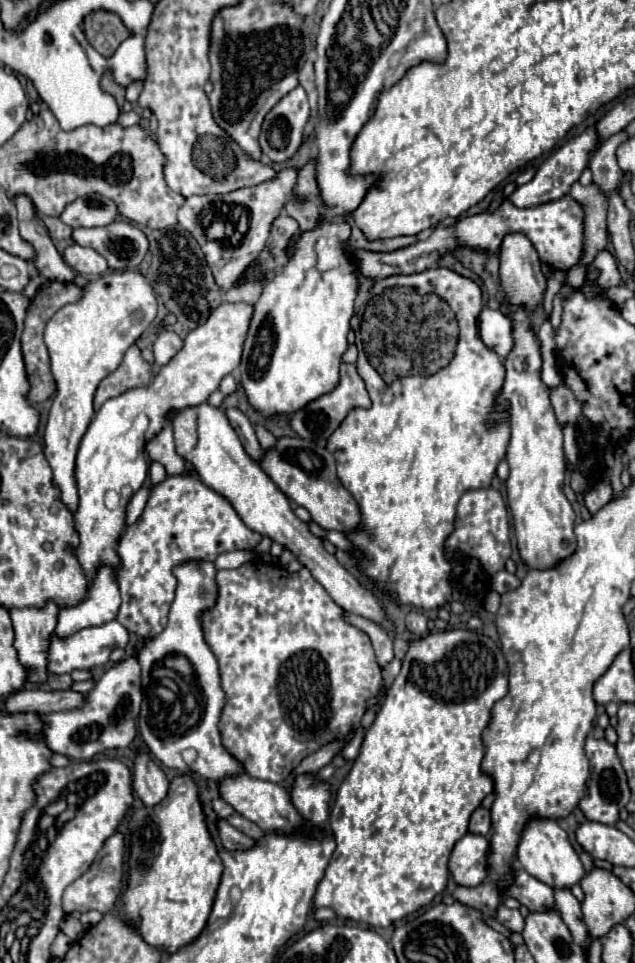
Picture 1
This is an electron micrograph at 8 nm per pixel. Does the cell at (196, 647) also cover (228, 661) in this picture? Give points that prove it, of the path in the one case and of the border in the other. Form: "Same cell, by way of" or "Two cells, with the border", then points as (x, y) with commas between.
Two cells, with the border (215, 602), (213, 608), (203, 612), (201, 624), (205, 642), (207, 642), (217, 659), (221, 686), (224, 692), (225, 703), (218, 723), (221, 741)

